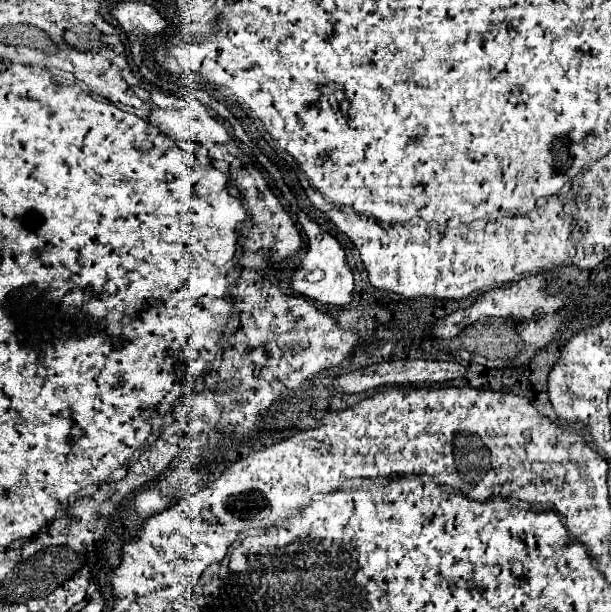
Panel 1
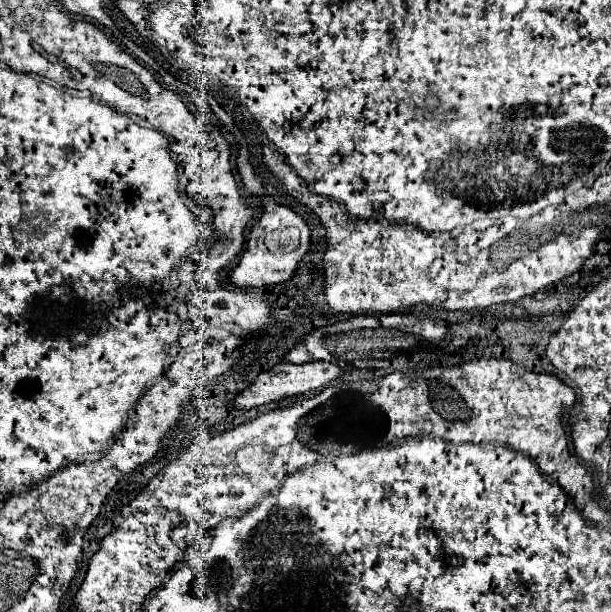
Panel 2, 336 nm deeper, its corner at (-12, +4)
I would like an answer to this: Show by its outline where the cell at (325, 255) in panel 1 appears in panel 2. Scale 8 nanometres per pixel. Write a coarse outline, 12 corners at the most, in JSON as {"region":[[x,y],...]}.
{"region":[[269,196],[227,280],[263,288],[289,280],[311,232]]}

